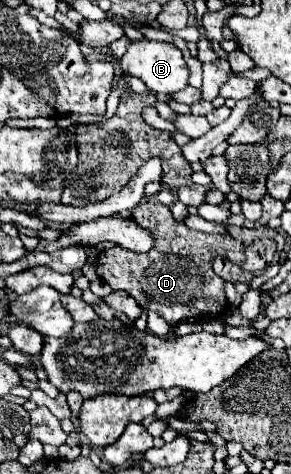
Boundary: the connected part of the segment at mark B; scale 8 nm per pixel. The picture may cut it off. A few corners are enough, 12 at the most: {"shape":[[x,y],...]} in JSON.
{"shape":[[132,42],[126,74],[152,94],[188,86],[190,70],[174,44]]}

